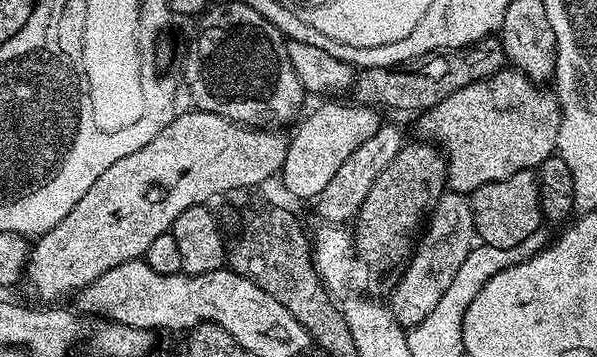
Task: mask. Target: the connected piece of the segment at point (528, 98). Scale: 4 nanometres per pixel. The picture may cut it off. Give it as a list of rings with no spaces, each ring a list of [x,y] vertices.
[[[503,70],[480,82],[472,82],[456,94],[448,94],[444,102],[436,102],[417,117],[418,132],[423,141],[433,142],[446,158],[446,183],[449,191],[469,194],[488,182],[512,178],[520,170],[537,170],[549,156],[555,155],[558,131],[562,121],[562,105],[541,83],[530,80],[517,70]]]

